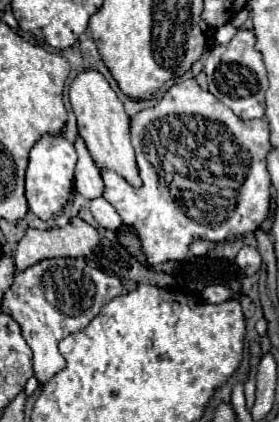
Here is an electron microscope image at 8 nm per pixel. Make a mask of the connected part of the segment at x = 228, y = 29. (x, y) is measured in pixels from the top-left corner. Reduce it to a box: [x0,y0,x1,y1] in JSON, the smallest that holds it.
[215,24,237,44]

